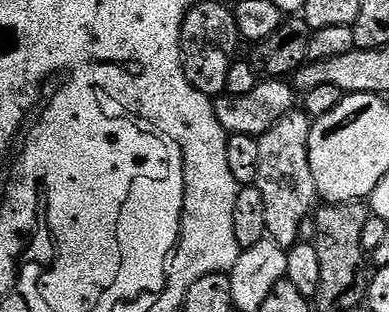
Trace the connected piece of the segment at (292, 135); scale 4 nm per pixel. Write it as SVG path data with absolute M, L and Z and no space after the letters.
M294 109L265 135L257 139L259 145L259 173L256 187L263 193L267 213L266 236L286 249L299 242L299 227L304 218L312 216L319 203L315 177L309 160L309 129L311 120L304 110Z

